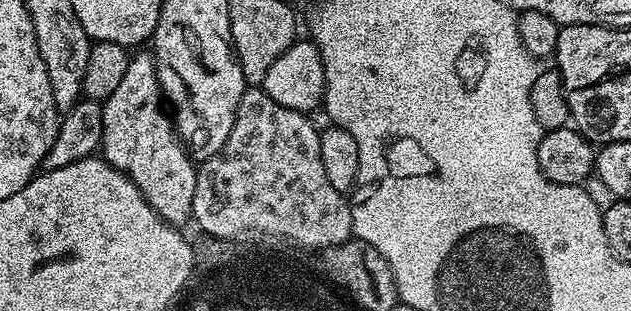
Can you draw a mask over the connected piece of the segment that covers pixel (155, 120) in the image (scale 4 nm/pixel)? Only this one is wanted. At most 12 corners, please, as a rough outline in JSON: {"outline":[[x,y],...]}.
{"outline":[[153,54],[102,103],[101,158],[162,220],[189,224],[198,167]]}

